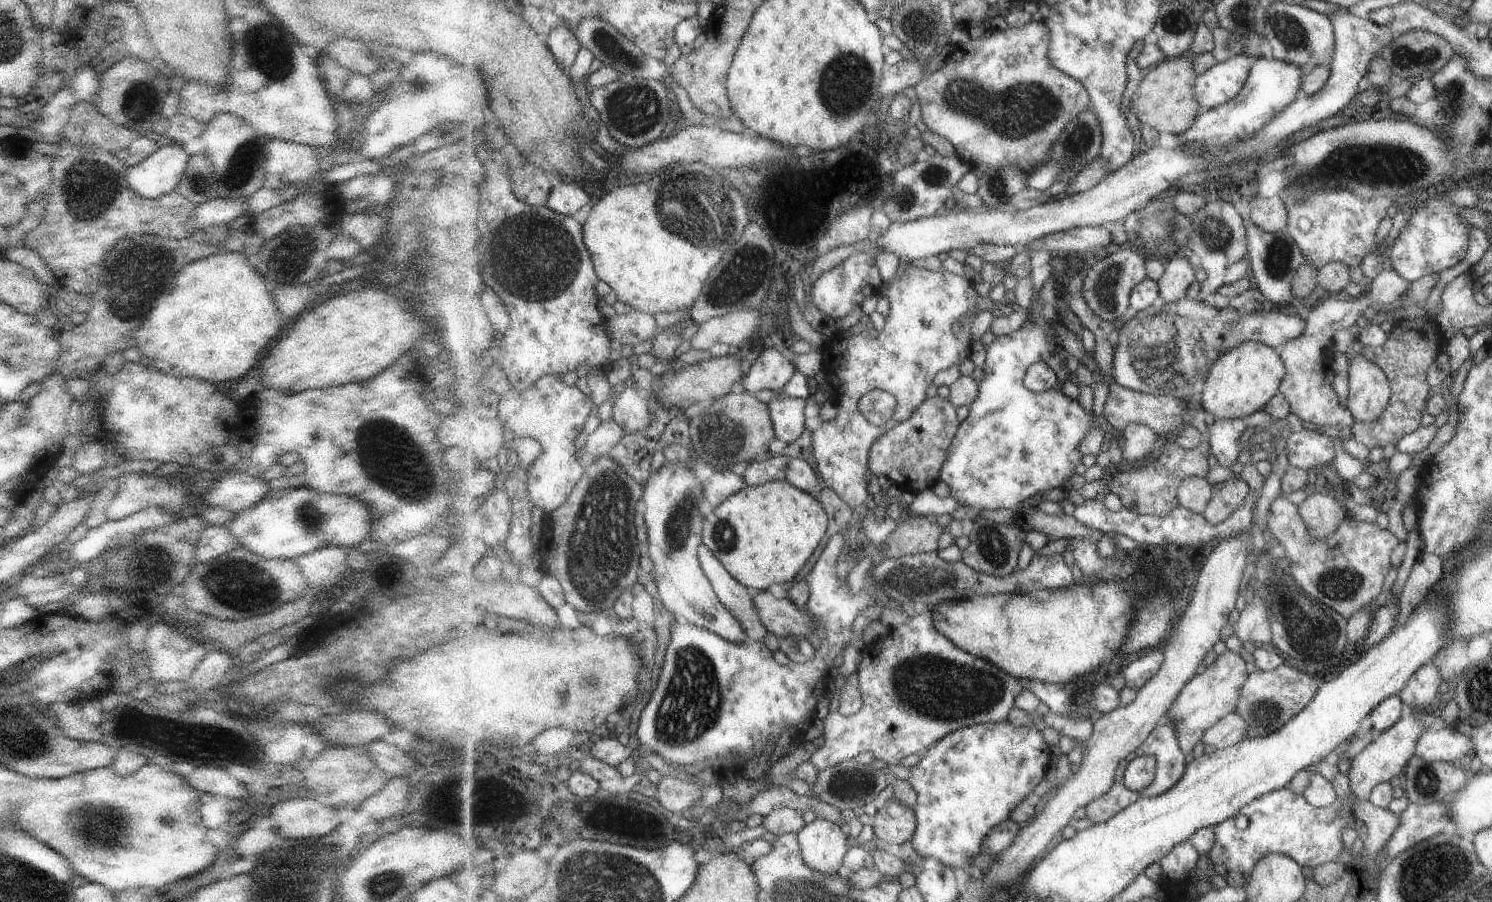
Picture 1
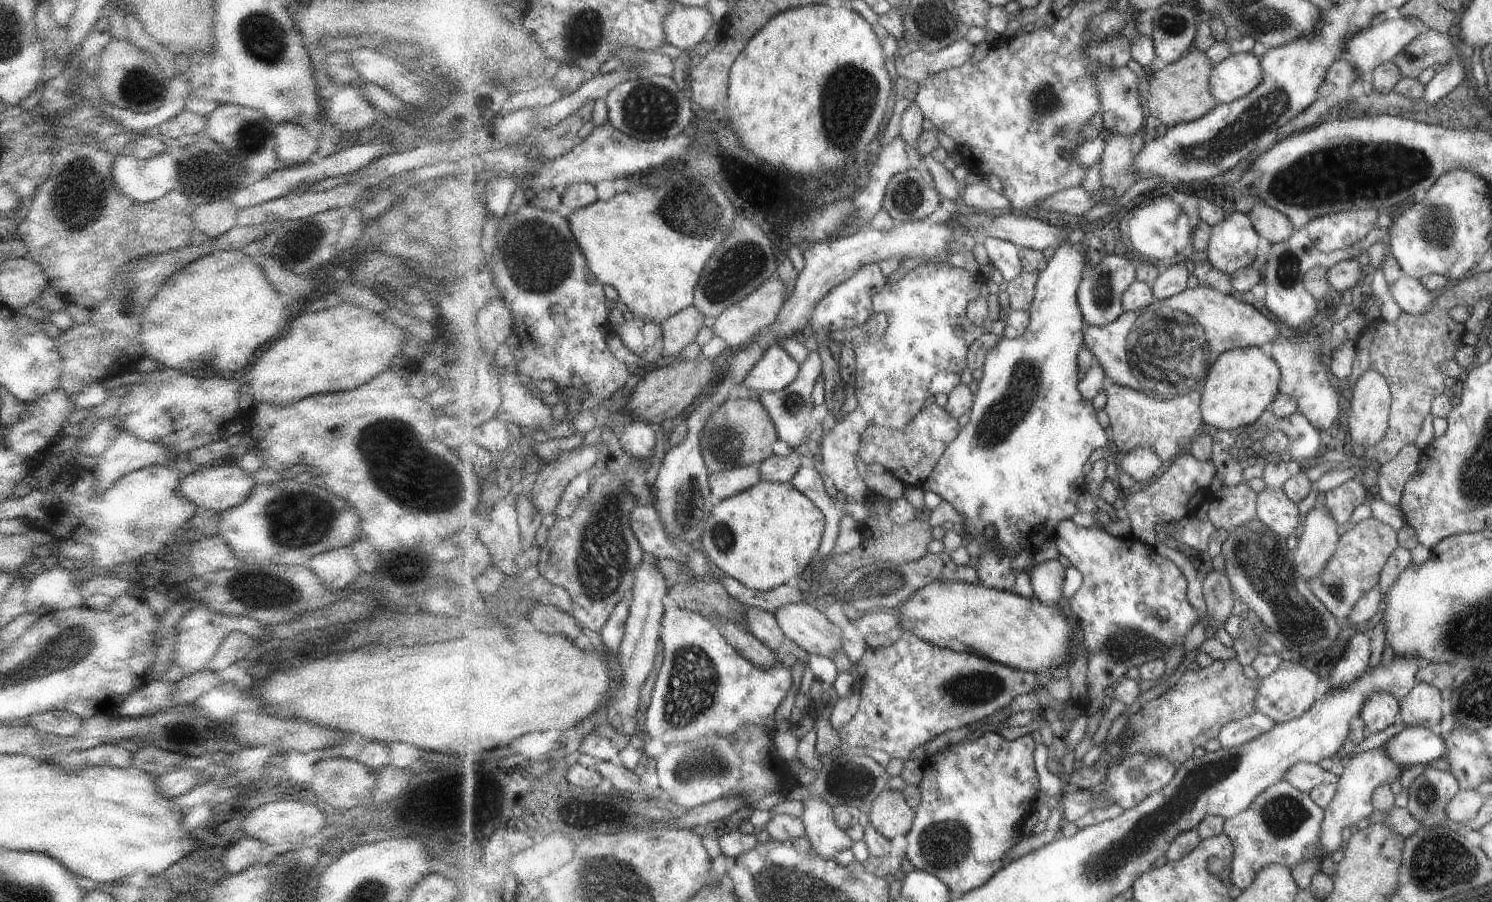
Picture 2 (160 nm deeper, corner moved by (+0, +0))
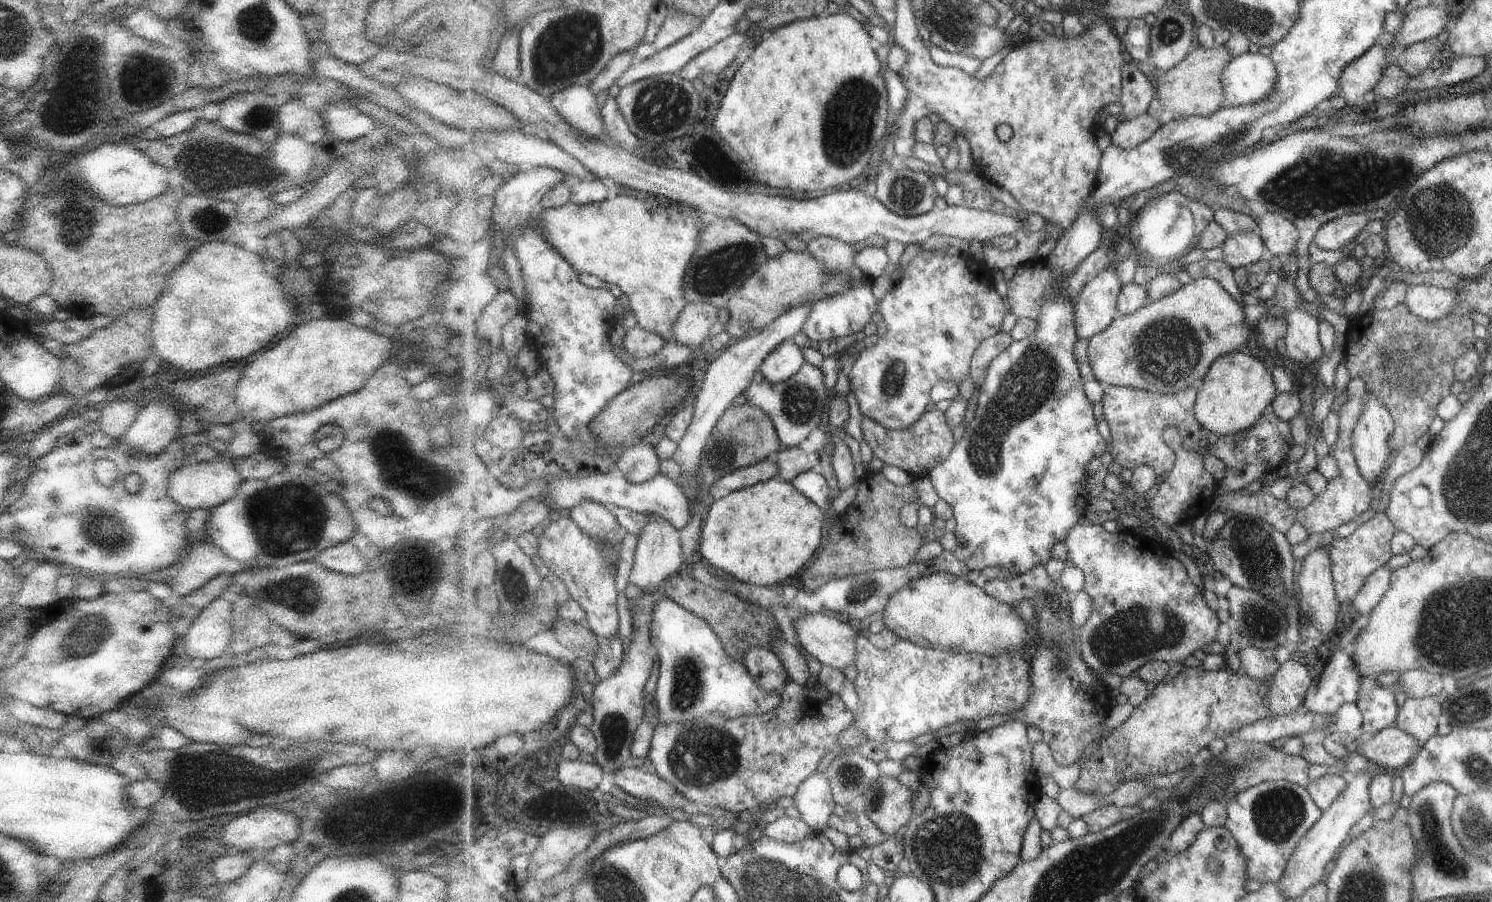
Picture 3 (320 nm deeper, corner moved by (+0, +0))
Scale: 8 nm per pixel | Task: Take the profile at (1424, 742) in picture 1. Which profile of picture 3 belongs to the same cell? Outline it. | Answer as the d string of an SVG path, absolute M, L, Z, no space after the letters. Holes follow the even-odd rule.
M1390 725L1365 737L1358 753L1373 765L1386 766L1393 773L1400 770L1418 751L1418 743L1406 732Z

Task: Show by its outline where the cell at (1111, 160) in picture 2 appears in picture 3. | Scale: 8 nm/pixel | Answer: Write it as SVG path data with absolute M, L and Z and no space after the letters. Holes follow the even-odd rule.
M1147 111L1145 114L1121 121L1112 134L1111 142L1121 145L1123 148L1132 149L1151 138L1163 125L1161 120L1156 119Z

